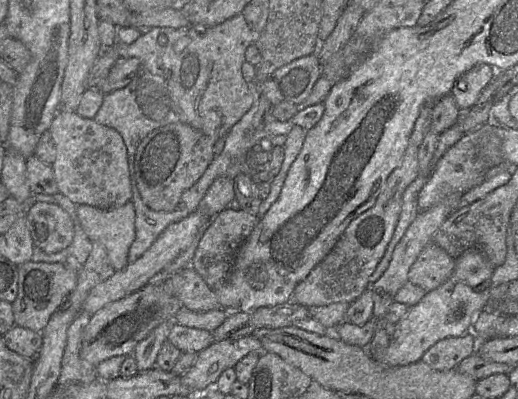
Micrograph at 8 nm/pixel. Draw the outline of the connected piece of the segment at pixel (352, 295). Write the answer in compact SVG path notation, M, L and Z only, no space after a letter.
M410 144L400 165L388 177L374 206L349 224L332 251L297 285L291 301L305 307L341 302L352 304L370 287L370 277L384 256L398 223L404 191L419 176L418 153L419 146Z

